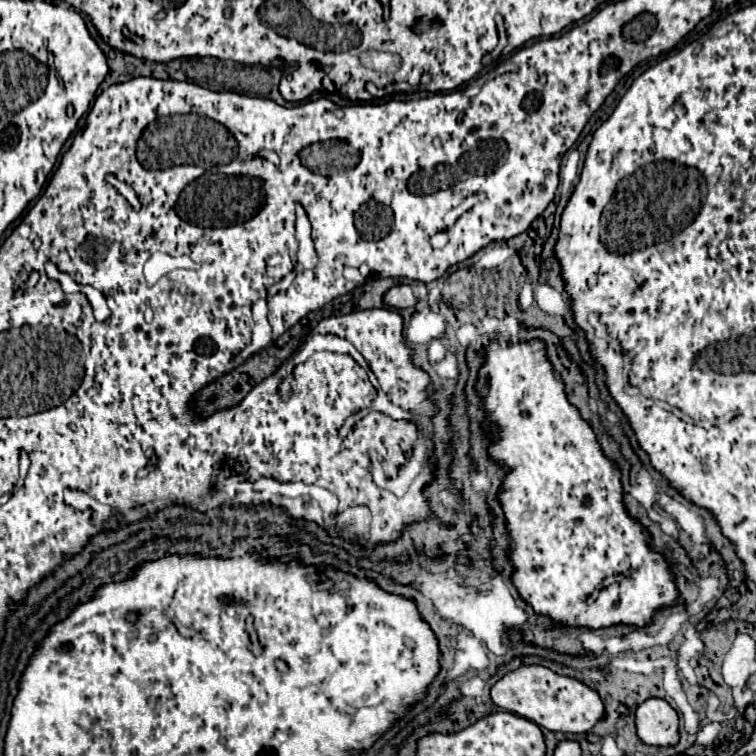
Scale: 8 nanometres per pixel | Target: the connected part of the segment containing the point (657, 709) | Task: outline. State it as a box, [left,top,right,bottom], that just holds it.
[636,698,678,746]

